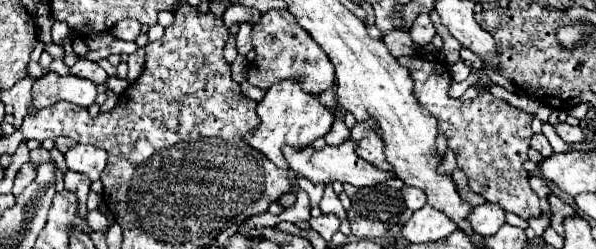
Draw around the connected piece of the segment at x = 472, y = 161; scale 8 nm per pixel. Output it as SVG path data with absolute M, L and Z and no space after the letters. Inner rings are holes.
M421 54L401 56L399 64L411 72L417 102L437 118L439 134L447 138L447 148L455 154L457 166L465 172L471 190L481 194L487 202L499 204L505 212L515 212L523 220L529 220L533 216L533 206L539 202L537 194L529 188L529 174L523 168L529 160L527 150L533 138L533 114L495 98L489 90L479 90L479 94L469 102L451 98L449 66Z

